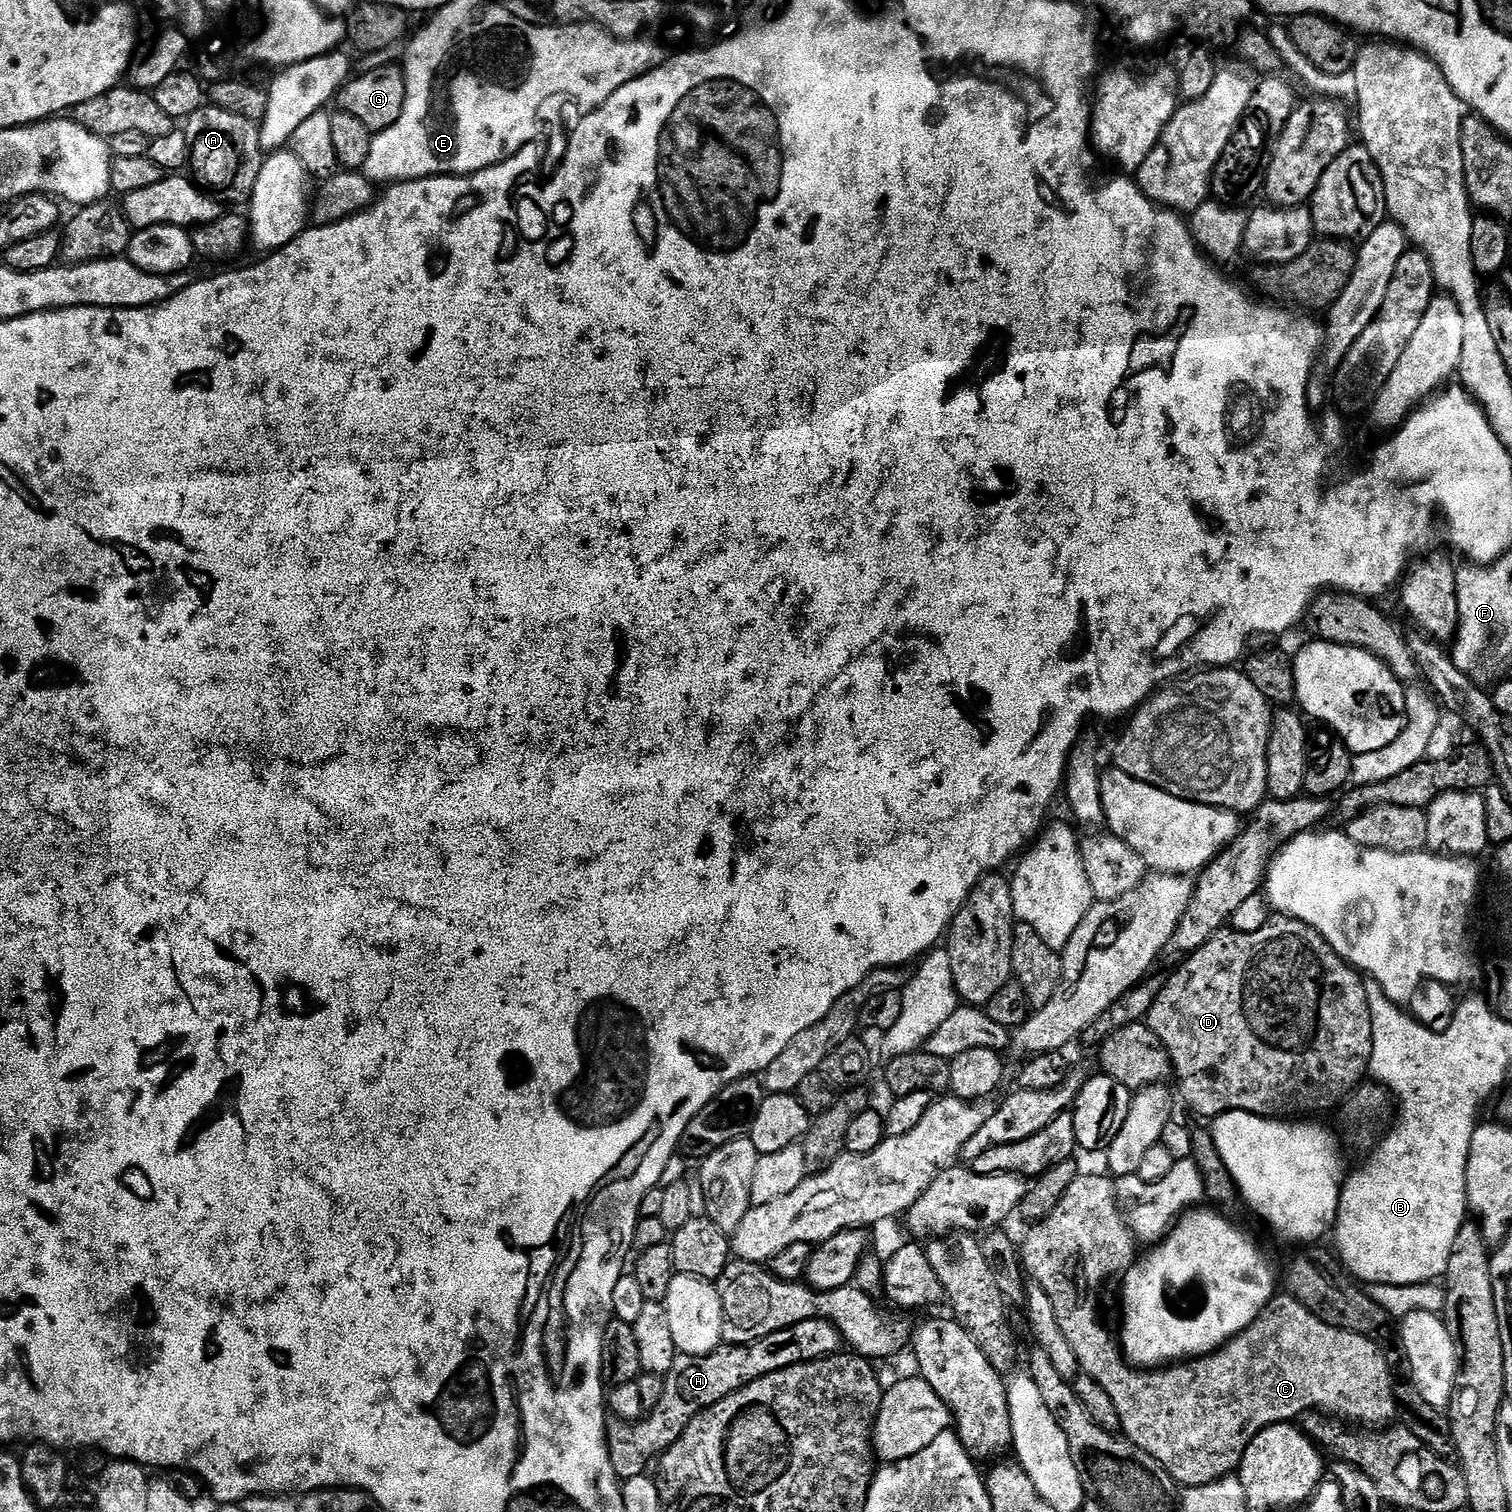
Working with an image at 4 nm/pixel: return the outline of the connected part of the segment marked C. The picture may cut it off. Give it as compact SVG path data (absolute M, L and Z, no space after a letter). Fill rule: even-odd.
M1087 1174L1077 1176L1074 1182L1070 1182L1070 1190L1066 1190L1066 1194L1062 1194L1062 1202L1058 1202L1058 1206L1054 1206L1054 1210L1050 1210L1048 1217L1042 1221L1033 1223L1031 1227L1029 1227L1032 1229L1029 1230L1028 1237L1025 1238L1024 1244L1022 1240L1022 1268L1034 1283L1042 1286L1042 1290L1046 1290L1046 1294L1050 1294L1050 1302L1054 1302L1054 1306L1056 1307L1054 1315L1058 1318L1058 1326L1061 1327L1062 1334L1065 1335L1066 1340L1070 1342L1070 1347L1074 1349L1074 1358L1078 1358L1080 1372L1083 1373L1083 1375L1094 1378L1094 1382L1098 1382L1098 1386L1102 1386L1102 1390L1106 1390L1106 1394L1110 1394L1110 1399L1113 1400L1114 1407L1118 1409L1118 1418L1120 1419L1120 1427L1123 1435L1136 1443L1142 1450L1146 1450L1146 1454L1153 1456L1153 1458L1172 1475L1177 1485L1193 1488L1194 1486L1202 1486L1215 1480L1221 1480L1224 1476L1233 1475L1233 1473L1239 1469L1246 1446L1250 1446L1252 1439L1254 1439L1263 1428L1269 1428L1271 1424L1295 1421L1303 1412L1319 1410L1345 1422L1355 1422L1360 1426L1388 1426L1397 1419L1396 1390L1394 1387L1394 1379L1392 1380L1393 1369L1390 1367L1387 1355L1382 1351L1381 1345L1376 1344L1362 1334L1354 1334L1350 1330L1342 1330L1341 1328L1335 1328L1326 1322L1322 1322L1322 1318L1318 1318L1310 1310L1306 1310L1306 1306L1302 1306L1302 1302L1298 1302L1294 1297L1287 1294L1273 1295L1272 1299L1268 1302L1268 1307L1260 1313L1258 1321L1260 1340L1258 1337L1252 1336L1253 1334L1241 1334L1229 1340L1224 1347L1217 1348L1216 1351L1209 1352L1206 1356L1192 1358L1187 1362L1176 1362L1171 1366L1161 1366L1151 1370L1137 1368L1129 1364L1128 1361L1124 1359L1123 1353L1118 1349L1118 1344L1114 1339L1113 1333L1111 1336L1111 1334L1104 1329L1103 1322L1100 1321L1100 1291L1103 1290L1104 1283L1106 1283L1111 1276L1117 1275L1116 1277L1119 1277L1121 1273L1136 1263L1138 1259L1138 1251L1136 1252L1138 1240L1132 1231L1129 1230L1124 1221L1123 1214L1120 1211L1120 1207L1116 1203L1115 1183L1113 1183L1107 1175L1104 1176L1087 1176Z

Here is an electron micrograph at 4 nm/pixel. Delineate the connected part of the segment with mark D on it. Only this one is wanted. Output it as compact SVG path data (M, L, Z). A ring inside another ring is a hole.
M1277 915L1269 919L1262 930L1219 932L1173 972L1176 973L1164 980L1164 989L1158 994L1154 1006L1150 1006L1146 1023L1150 1030L1154 1030L1154 1034L1158 1034L1158 1038L1162 1038L1162 1046L1166 1046L1172 1059L1174 1080L1180 1083L1180 1096L1198 1115L1215 1118L1224 1112L1249 1112L1269 1118L1296 1118L1299 1117L1296 1116L1299 1112L1324 1112L1327 1108L1334 1107L1344 1095L1345 1099L1369 1075L1372 1023L1365 977L1347 964L1328 945L1326 938L1322 938L1322 934L1318 934L1318 930L1314 930L1306 922Z

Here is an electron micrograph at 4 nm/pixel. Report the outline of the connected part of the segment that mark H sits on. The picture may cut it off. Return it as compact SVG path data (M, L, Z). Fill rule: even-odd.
M810 1318L806 1322L794 1322L794 1326L786 1326L786 1330L774 1330L774 1334L766 1334L766 1338L758 1338L749 1344L724 1344L705 1356L677 1355L674 1366L670 1366L663 1376L662 1399L658 1406L635 1422L620 1420L614 1415L604 1421L610 1466L614 1466L617 1480L623 1482L645 1475L647 1468L644 1467L674 1446L699 1412L722 1402L722 1398L766 1374L786 1370L795 1364L824 1360L837 1355L844 1347L844 1338L831 1320Z

